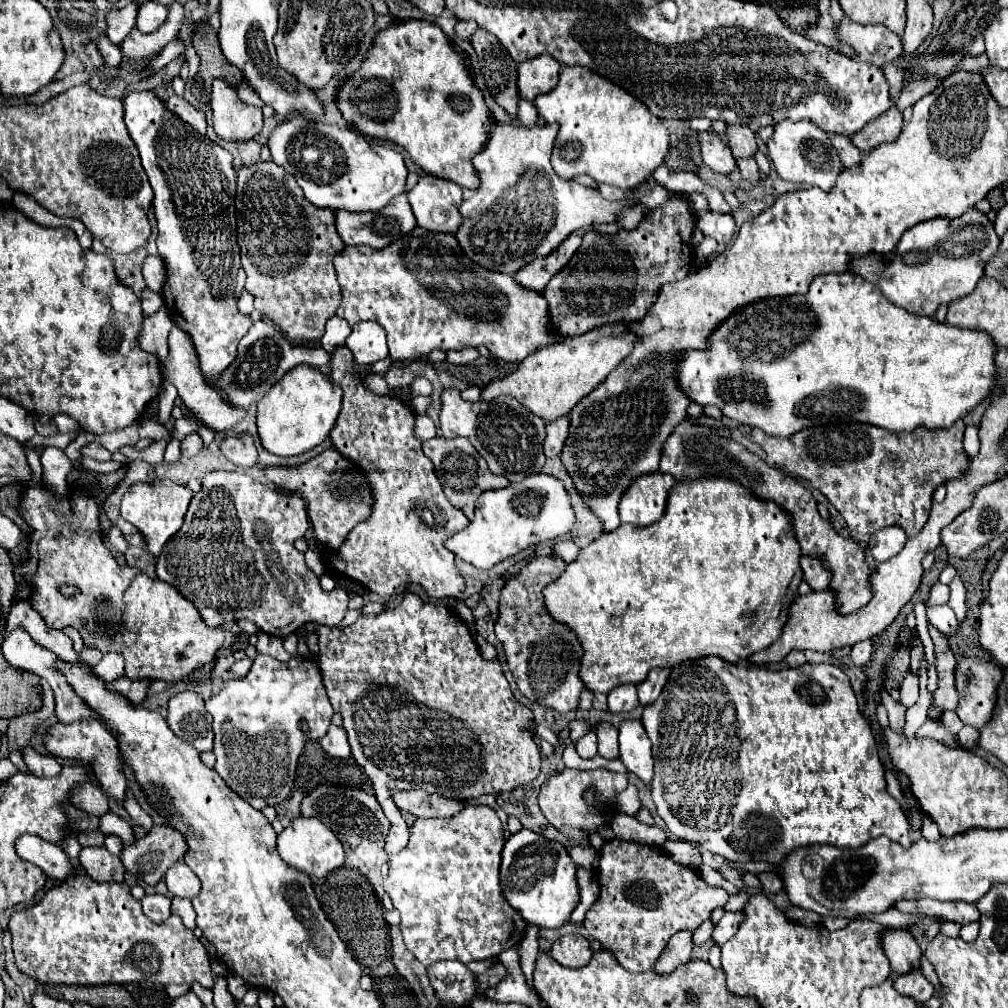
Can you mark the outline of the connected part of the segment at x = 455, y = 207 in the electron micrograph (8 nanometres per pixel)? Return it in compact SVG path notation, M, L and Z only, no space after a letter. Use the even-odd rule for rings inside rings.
M423 174L413 190L407 194L417 226L431 232L455 234L463 224L459 206L463 202L461 186L451 180Z

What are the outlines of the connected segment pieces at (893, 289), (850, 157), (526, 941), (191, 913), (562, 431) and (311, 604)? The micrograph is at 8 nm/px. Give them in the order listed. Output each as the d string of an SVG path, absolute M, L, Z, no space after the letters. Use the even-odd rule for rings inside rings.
M969 208L953 220L935 218L909 228L895 248L895 258L887 260L867 254L851 260L849 270L875 284L887 300L917 316L933 316L941 304L949 304L973 292L983 278L985 264L997 254L1001 238L993 222L979 210Z
M829 136L829 138L835 144L835 148L839 148L839 158L843 160L845 168L853 168L861 164L863 152L857 146L853 146L847 136Z
M528 926L518 947L519 964L528 986L533 988L533 971L539 951L539 933L540 928L537 926Z
M173 898L171 912L177 914L177 916L181 916L183 924L185 924L189 930L195 930L195 928L197 928L197 924L195 924L197 914L195 914L195 908L193 908L191 900L185 900L185 898Z
M569 414L547 424L547 438L545 438L545 456L547 458L559 458L565 446L565 440L569 436L569 424L571 424Z
M243 470L205 474L201 490L193 496L181 530L165 544L157 558L157 578L175 586L187 600L195 604L207 626L221 626L231 620L251 620L259 630L287 638L309 622L339 626L347 614L347 592L335 588L323 592L319 578L307 568L303 552L293 542L305 536L309 528L305 500L297 494L277 492Z

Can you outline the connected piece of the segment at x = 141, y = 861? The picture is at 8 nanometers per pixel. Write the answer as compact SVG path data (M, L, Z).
M169 824L153 826L145 838L139 838L133 846L123 848L121 862L129 874L135 874L141 882L155 886L173 864L181 862L187 854L187 840L177 828Z

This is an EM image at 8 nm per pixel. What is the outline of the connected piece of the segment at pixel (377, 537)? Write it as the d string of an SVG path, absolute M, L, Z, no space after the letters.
M339 346L331 356L331 382L339 384L345 392L343 396L343 408L337 418L337 424L331 430L331 440L337 450L341 450L347 458L351 458L359 468L363 468L369 476L369 484L375 492L375 508L369 520L361 522L347 538L347 544L333 552L329 556L329 566L345 576L351 576L365 584L371 592L379 594L383 600L389 600L397 588L403 584L419 584L427 596L431 598L461 598L465 590L465 578L455 566L455 554L445 548L447 536L453 536L455 532L469 526L469 518L453 506L435 476L433 464L421 450L421 442L413 436L413 424L415 416L411 414L409 406L397 398L389 396L377 396L369 392L361 380L357 378L357 372L353 370L353 356L345 346Z

